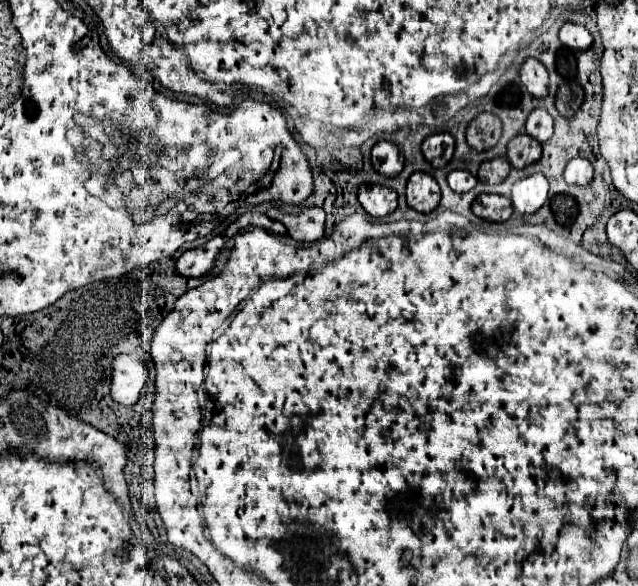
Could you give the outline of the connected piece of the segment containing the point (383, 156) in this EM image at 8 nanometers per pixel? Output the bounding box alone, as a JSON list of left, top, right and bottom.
[371,140,403,178]

